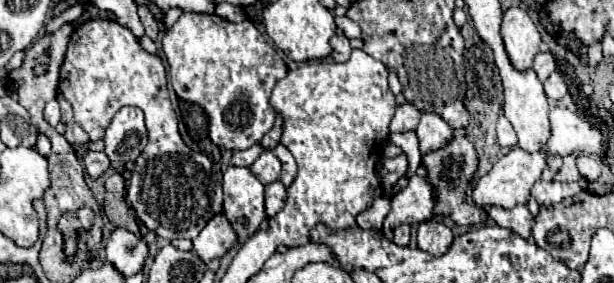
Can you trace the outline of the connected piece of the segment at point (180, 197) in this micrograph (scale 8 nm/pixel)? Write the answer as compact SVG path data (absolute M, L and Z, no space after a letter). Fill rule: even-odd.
M90 19L74 27L64 63L60 67L58 93L62 93L66 101L70 101L74 109L74 119L90 135L90 141L104 137L106 127L110 125L112 117L116 115L120 107L132 105L144 111L146 129L148 129L148 147L142 151L140 159L136 161L126 199L136 211L138 219L150 231L156 231L158 237L168 239L168 241L194 239L200 233L200 229L204 229L204 225L216 213L222 211L222 185L212 171L212 161L204 153L190 151L178 133L178 119L170 105L168 87L166 87L166 71L160 57L146 53L130 29L110 19Z

